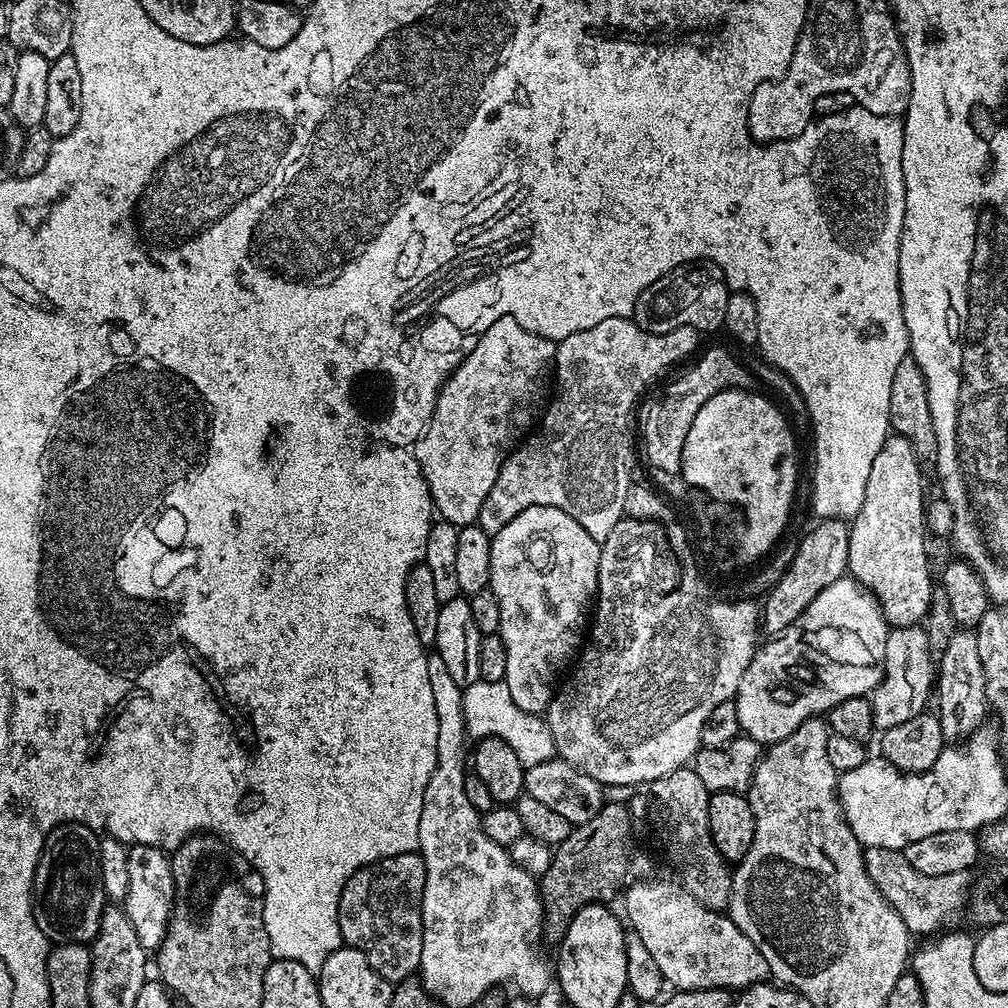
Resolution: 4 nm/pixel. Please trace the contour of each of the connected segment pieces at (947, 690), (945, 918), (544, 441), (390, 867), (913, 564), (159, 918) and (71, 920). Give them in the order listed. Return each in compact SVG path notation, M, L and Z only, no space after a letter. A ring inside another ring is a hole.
M958 630L954 634L954 638L950 638L950 642L946 645L946 650L939 653L938 656L938 675L934 685L935 699L940 699L940 708L938 707L938 715L942 722L942 734L945 741L963 742L985 723L986 717L989 715L990 705L988 695L986 694L986 674L982 666L982 657L978 654L978 638L975 631Z
M870 848L864 853L866 870L878 886L882 898L898 910L898 918L906 922L909 933L928 936L947 929L952 919L959 912L965 911L970 889L974 883L971 871L955 872L954 874L922 874L922 870L914 870L905 858L903 851L895 852L889 848ZM939 928L942 928L939 930Z
M619 316L606 318L606 322L590 326L590 330L578 330L578 334L559 341L554 348L554 395L547 401L535 431L508 453L494 487L486 494L486 502L482 502L480 529L495 534L506 522L518 518L522 510L530 510L530 506L550 506L570 514L590 538L604 541L610 530L625 519L626 490L634 482L632 411L648 383L658 379L671 364L686 359L692 351L695 353L701 347L700 340L701 333L690 326L678 326L669 332L648 332L639 328L635 319Z
M419 851L394 854L358 869L346 882L338 902L341 941L366 954L366 962L383 980L399 982L415 977L422 958L422 898L426 866Z
M890 434L886 438L886 442L882 442L882 450L878 450L878 454L874 458L874 466L870 470L870 479L866 481L866 498L862 498L862 506L858 510L858 514L851 517L848 530L850 546L848 547L847 575L851 579L858 581L866 591L872 593L873 598L879 602L881 610L884 611L884 617L888 619L888 623L892 628L917 627L927 616L930 602L934 599L932 572L928 569L928 544L924 541L924 476L920 473L920 468L922 468L922 461L914 454L910 442L906 442L906 438Z
M141 844L131 845L128 849L128 857L130 858L130 890L126 890L122 907L130 918L130 926L134 926L134 934L138 934L138 942L142 942L142 946L146 949L156 950L164 941L172 917L172 903L176 897L172 861L165 849Z
M60 824L50 833L44 843L44 853L34 874L32 883L32 913L34 922L38 922L38 930L53 945L87 944L100 929L100 919L106 907L106 897L102 886L102 866L100 865L101 837L85 824Z

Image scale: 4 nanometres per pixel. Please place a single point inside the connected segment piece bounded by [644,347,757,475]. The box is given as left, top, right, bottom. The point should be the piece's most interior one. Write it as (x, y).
(669, 418)

